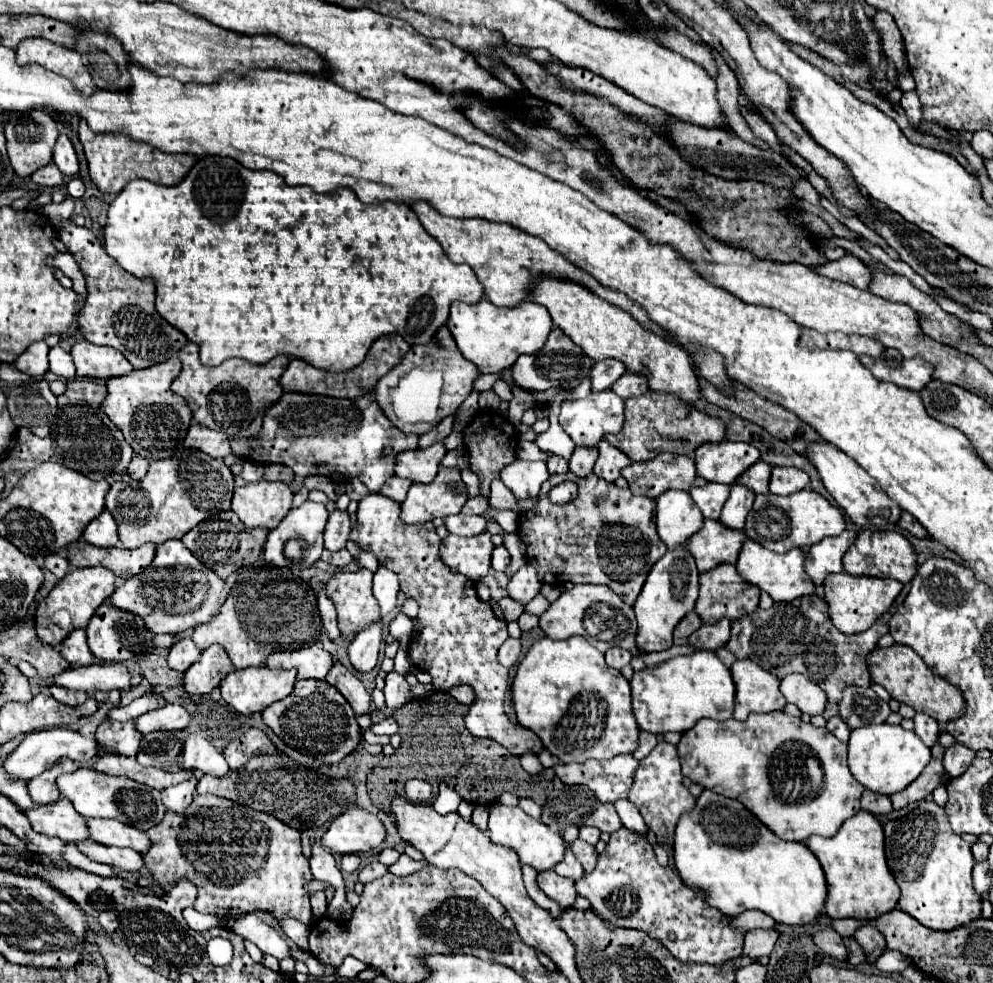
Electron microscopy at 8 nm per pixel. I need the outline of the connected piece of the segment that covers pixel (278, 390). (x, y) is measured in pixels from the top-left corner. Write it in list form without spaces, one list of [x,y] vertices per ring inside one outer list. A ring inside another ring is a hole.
[[[191,341],[179,351],[179,359],[183,363],[183,369],[179,377],[171,383],[171,391],[185,397],[187,405],[193,411],[193,419],[197,419],[197,423],[227,433],[229,437],[249,427],[253,419],[261,411],[265,411],[265,407],[271,407],[283,395],[279,377],[283,375],[289,363],[287,355],[277,355],[265,365],[255,365],[245,359],[227,359],[217,367],[205,367],[199,361],[197,343]]]

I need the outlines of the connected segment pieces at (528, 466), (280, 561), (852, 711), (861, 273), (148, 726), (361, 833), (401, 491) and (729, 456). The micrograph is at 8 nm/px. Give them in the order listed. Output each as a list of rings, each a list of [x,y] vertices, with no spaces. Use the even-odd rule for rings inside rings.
[[[517,459],[501,471],[501,481],[517,499],[531,499],[549,479],[545,461]]]
[[[305,501],[301,507],[291,509],[285,519],[273,531],[269,531],[263,551],[265,561],[277,567],[293,565],[293,561],[283,555],[283,547],[289,539],[301,539],[307,545],[305,557],[301,559],[303,567],[313,565],[323,551],[323,529],[327,525],[327,515],[325,505],[315,501]]]
[[[849,685],[839,701],[839,717],[849,725],[849,729],[869,723],[883,723],[889,713],[891,709],[887,701],[879,699],[871,687]]]
[[[845,255],[839,261],[827,261],[823,265],[811,267],[815,273],[821,273],[825,277],[843,281],[847,285],[859,287],[859,289],[867,289],[867,285],[871,283],[871,275],[869,269],[863,267],[863,261],[859,261],[853,255]]]
[[[165,705],[161,709],[149,711],[135,719],[135,727],[141,735],[147,735],[151,731],[177,731],[185,729],[191,715],[181,705]]]
[[[351,807],[339,817],[333,819],[329,829],[325,831],[323,845],[333,853],[361,853],[371,851],[381,845],[385,839],[385,827],[377,819],[377,815]]]
[[[393,475],[393,477],[389,477],[389,479],[383,483],[383,487],[379,489],[379,493],[395,499],[397,503],[403,503],[405,497],[407,497],[407,491],[409,491],[409,487],[411,487],[411,483],[413,483],[413,481],[409,481],[409,479],[401,479],[401,477]]]
[[[703,443],[695,451],[697,475],[715,483],[733,483],[743,471],[759,461],[757,447],[749,443]]]

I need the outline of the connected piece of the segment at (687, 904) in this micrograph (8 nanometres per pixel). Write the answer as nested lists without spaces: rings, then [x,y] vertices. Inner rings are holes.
[[[625,827],[611,833],[597,867],[575,887],[581,897],[589,899],[595,915],[617,927],[645,931],[681,963],[719,965],[743,955],[743,933],[729,929],[729,917],[711,907],[699,891],[687,887],[671,867],[661,867],[651,843]]]

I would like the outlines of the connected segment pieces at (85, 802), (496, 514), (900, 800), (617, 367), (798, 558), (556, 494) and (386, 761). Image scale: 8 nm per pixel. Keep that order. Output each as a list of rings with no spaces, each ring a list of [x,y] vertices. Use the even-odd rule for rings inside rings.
[[[79,767],[73,773],[61,775],[57,777],[57,787],[59,787],[59,793],[73,803],[75,811],[87,819],[89,817],[111,817],[111,819],[119,819],[125,825],[133,825],[141,831],[147,831],[149,827],[157,825],[165,815],[165,807],[161,803],[157,789],[145,787],[127,777],[105,775],[105,773],[99,773],[97,769]]]
[[[489,506],[484,515],[487,519],[494,519],[507,533],[515,533],[518,528],[519,514],[511,510],[493,509]]]
[[[931,759],[931,763],[925,767],[925,771],[909,787],[905,787],[905,791],[901,791],[897,795],[891,795],[893,807],[901,809],[907,803],[915,803],[915,801],[921,801],[921,799],[929,797],[933,793],[933,789],[937,785],[941,785],[943,773],[945,773],[943,763],[939,759]]]
[[[617,359],[597,361],[597,363],[593,365],[593,371],[591,371],[593,391],[609,389],[625,371],[627,371],[627,367],[625,367],[621,361],[617,361]]]
[[[747,539],[739,553],[737,571],[745,581],[749,581],[751,585],[757,585],[761,591],[769,593],[773,601],[793,601],[803,595],[813,595],[817,589],[817,585],[805,573],[803,561],[805,561],[805,555],[801,549],[791,549],[787,553],[779,555],[779,553],[773,553],[773,551],[761,547],[759,543]]]
[[[565,481],[565,483],[559,483],[555,485],[551,491],[549,491],[549,499],[551,503],[557,503],[557,505],[565,505],[565,503],[571,503],[577,495],[577,485],[571,483],[571,481]]]
[[[431,691],[427,697],[417,697],[417,699],[411,699],[407,701],[403,707],[399,707],[393,715],[393,709],[385,707],[383,711],[373,711],[371,719],[375,723],[379,723],[381,719],[389,719],[393,717],[399,725],[399,735],[403,739],[401,747],[397,749],[397,753],[393,757],[383,757],[367,775],[367,789],[369,789],[369,797],[371,797],[371,803],[385,811],[387,815],[391,815],[389,811],[389,805],[393,801],[393,797],[403,797],[405,791],[403,791],[403,783],[409,781],[409,779],[423,779],[423,781],[429,781],[433,785],[433,797],[437,795],[437,787],[441,781],[445,781],[451,789],[455,789],[465,801],[473,803],[473,805],[491,805],[495,799],[499,799],[499,795],[503,791],[511,791],[511,793],[517,793],[517,797],[529,797],[533,799],[535,803],[543,805],[545,803],[545,785],[547,781],[551,781],[555,777],[555,773],[551,769],[545,769],[543,773],[537,773],[537,775],[529,775],[521,763],[519,763],[519,757],[515,755],[509,755],[509,751],[505,751],[505,747],[501,747],[499,743],[493,743],[493,739],[477,739],[473,735],[467,733],[467,727],[465,727],[465,715],[469,713],[469,705],[465,703],[459,703],[455,701],[447,691]]]

